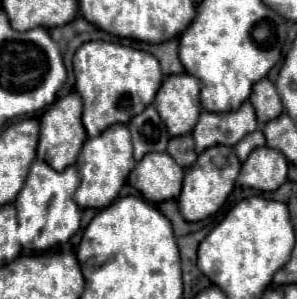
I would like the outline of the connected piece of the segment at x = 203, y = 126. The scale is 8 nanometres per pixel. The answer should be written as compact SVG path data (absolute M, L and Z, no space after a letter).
M244 101L240 109L230 113L202 111L196 127L192 129L192 137L196 141L196 153L202 153L204 149L216 143L234 147L242 137L250 135L256 129L258 119L250 101Z

